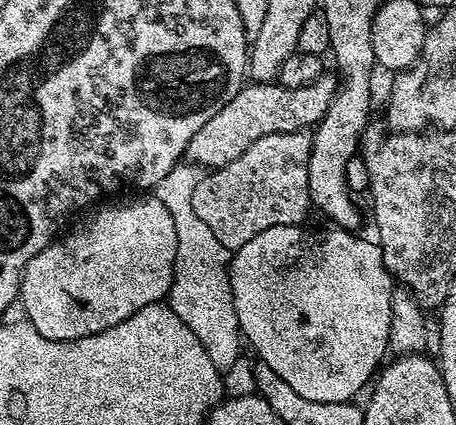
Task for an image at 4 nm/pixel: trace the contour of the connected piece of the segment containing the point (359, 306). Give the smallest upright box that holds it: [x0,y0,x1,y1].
[230,225,393,402]

